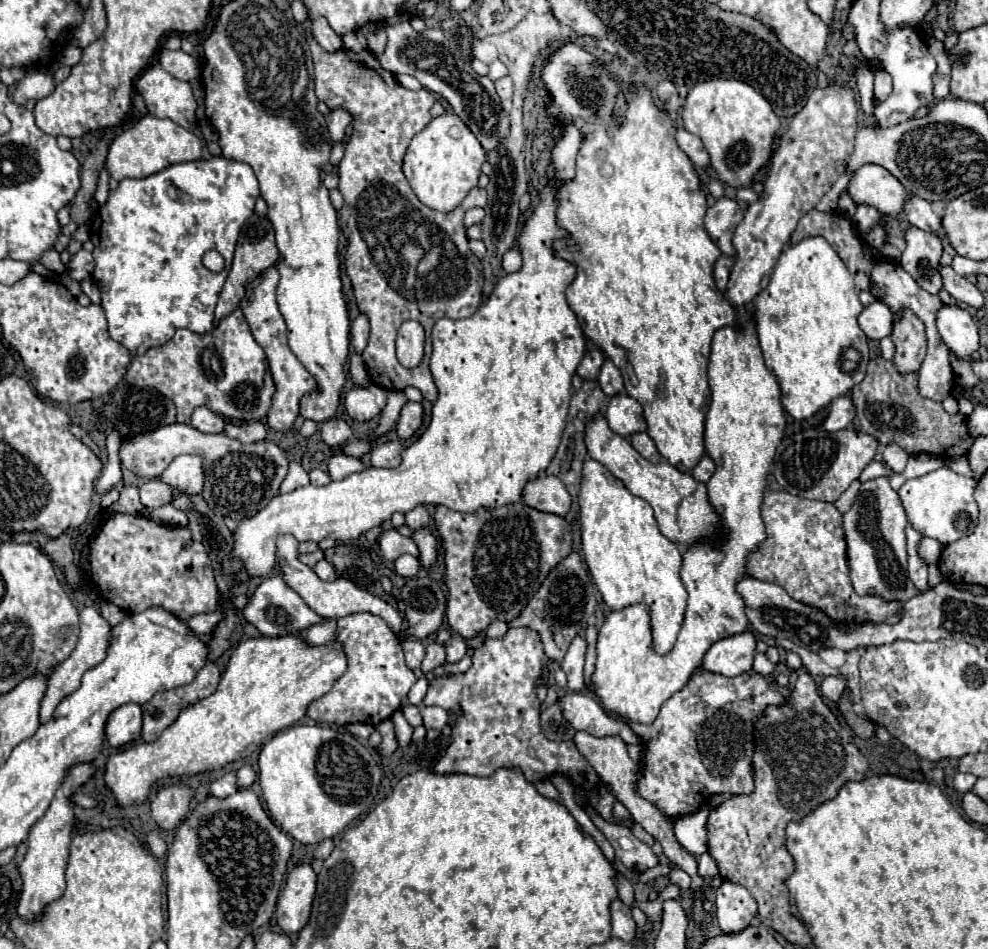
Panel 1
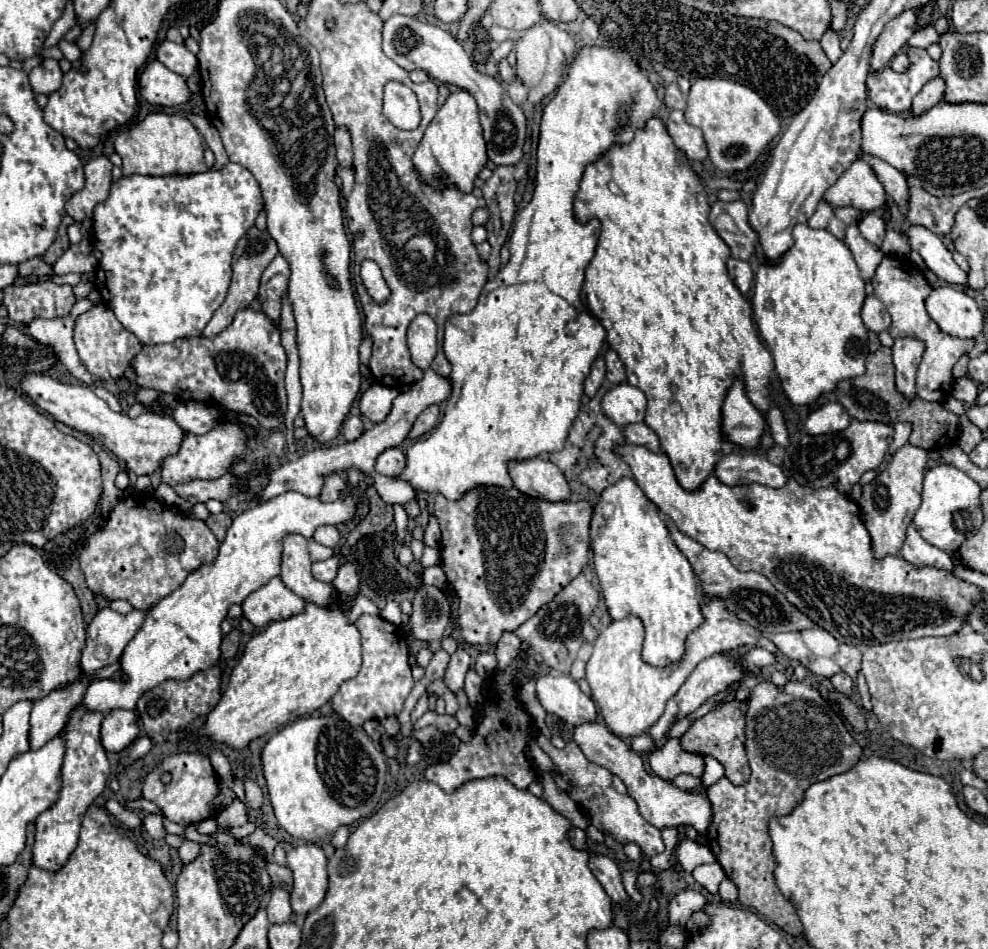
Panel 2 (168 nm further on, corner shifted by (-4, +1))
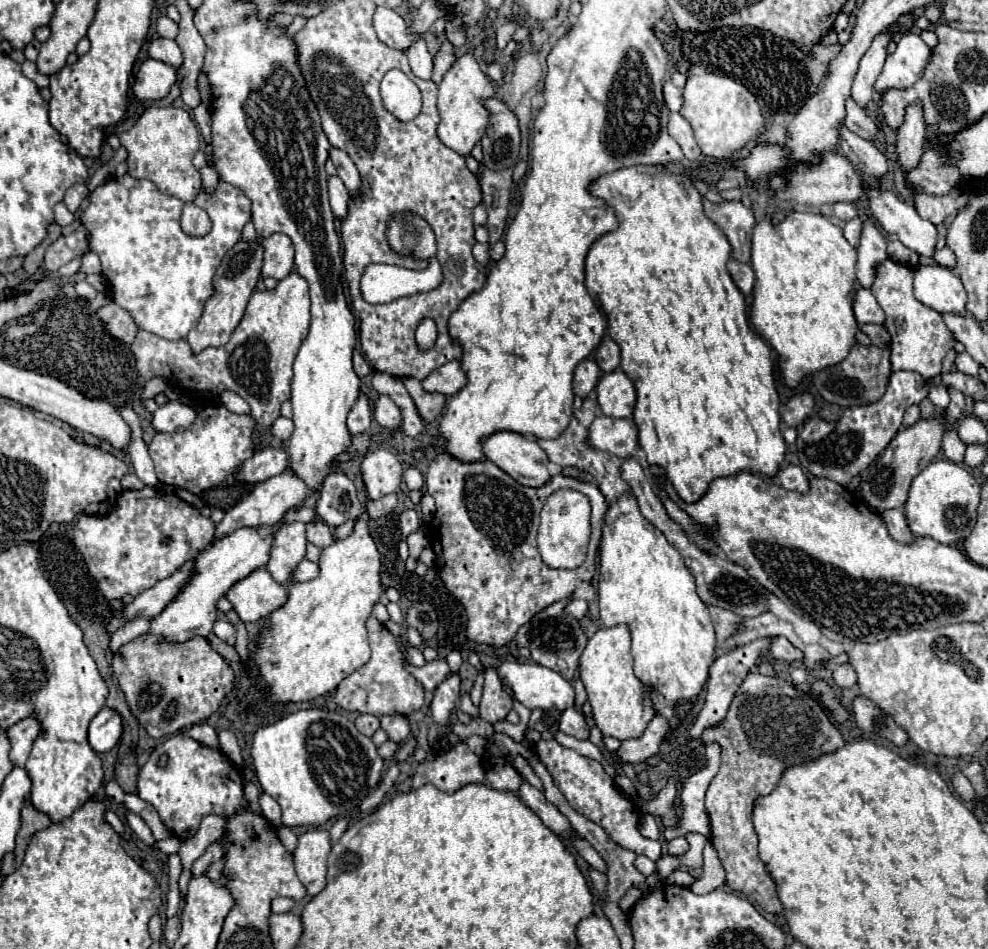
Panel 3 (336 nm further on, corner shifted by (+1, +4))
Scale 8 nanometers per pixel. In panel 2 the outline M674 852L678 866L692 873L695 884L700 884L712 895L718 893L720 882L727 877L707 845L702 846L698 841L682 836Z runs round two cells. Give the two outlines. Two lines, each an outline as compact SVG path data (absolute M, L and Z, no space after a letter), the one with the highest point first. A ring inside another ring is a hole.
M683 836L674 852L678 859L678 866L689 873L701 864L717 862L714 853L707 845L702 846L698 841L689 840L689 838Z
M719 862L701 864L700 866L696 866L691 873L694 877L693 882L700 884L712 895L718 893L720 882L722 882L724 878L727 878Z

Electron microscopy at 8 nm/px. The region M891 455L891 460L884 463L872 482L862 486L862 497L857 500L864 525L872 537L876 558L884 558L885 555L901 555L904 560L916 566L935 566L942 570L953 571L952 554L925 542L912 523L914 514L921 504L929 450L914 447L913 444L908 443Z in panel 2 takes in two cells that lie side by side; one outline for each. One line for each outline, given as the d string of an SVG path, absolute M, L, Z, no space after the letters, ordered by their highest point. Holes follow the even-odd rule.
M908 443L891 455L891 460L884 463L872 482L862 486L862 497L857 500L864 525L872 537L873 552L879 559L885 555L899 555L900 548L904 545L908 525L920 508L929 450Z
M913 523L908 525L904 545L900 548L899 555L916 566L935 566L942 570L953 571L952 554L925 542Z

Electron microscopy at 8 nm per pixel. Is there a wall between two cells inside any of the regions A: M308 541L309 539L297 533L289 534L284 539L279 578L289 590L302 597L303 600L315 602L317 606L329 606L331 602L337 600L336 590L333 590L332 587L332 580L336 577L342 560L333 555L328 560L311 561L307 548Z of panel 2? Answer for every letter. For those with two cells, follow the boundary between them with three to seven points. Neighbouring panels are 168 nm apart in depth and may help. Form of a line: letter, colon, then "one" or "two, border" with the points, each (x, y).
A: two, border (313, 561), (310, 567), (311, 574), (319, 581), (331, 583)

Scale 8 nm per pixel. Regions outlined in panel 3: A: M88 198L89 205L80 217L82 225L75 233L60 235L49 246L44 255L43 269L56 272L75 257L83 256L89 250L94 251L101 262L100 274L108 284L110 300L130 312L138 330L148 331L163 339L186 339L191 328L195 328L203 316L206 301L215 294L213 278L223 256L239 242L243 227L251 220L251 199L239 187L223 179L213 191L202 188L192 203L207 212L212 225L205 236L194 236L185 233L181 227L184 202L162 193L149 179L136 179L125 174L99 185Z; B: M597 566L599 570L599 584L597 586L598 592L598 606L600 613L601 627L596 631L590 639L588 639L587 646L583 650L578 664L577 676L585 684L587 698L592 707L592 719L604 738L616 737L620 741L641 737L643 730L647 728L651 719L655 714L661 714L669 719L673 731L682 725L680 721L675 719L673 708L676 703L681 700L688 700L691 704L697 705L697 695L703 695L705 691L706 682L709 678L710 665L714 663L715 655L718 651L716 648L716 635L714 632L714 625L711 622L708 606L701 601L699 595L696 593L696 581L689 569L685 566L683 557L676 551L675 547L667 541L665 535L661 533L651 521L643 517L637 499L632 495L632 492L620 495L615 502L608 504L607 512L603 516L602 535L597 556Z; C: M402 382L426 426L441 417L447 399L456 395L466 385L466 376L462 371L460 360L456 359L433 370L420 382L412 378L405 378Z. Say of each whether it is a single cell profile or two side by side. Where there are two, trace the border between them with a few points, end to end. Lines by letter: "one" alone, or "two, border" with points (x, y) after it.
A: two, border (81, 225), (87, 232), (89, 249)
B: two, border (601, 627), (619, 623), (628, 627), (632, 669), (651, 688), (650, 700), (656, 713)
C: two, border (420, 382), (421, 387), (425, 391), (440, 392), (447, 398)

